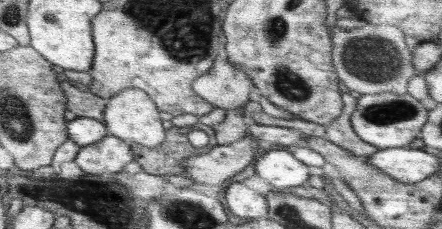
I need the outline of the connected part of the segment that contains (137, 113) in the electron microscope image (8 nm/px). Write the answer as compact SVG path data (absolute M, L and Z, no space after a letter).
M127 88L106 100L103 112L103 123L108 134L120 138L129 144L135 143L147 148L156 148L166 140L165 132L160 119L160 111L155 102L143 90Z

